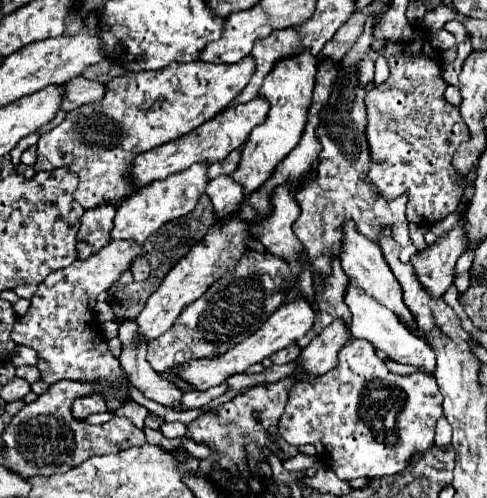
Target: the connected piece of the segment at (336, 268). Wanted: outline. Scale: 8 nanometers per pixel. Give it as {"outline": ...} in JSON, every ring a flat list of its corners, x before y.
{"outline":[[332,260,332,276,328,276,324,280,324,290,322,294,316,294,316,304,320,308,320,316,314,320,314,326,312,330,300,338,296,344,302,348,302,346,308,346,308,342,320,332,324,330,330,322,334,322,336,318,344,318,348,322,350,318,350,310,348,306,344,304,344,290,348,288,348,276,344,274,342,266,340,266,340,260]]}

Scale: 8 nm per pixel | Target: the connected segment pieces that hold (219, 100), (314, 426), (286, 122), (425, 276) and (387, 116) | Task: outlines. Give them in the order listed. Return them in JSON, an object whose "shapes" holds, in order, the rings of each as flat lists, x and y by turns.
{"shapes":[[[252,54,244,56,240,62,232,66,210,64,204,60,196,60,190,64,170,64,164,70,142,70,136,74,124,74,106,84,106,96,100,102,80,106,66,114,66,120,56,126,52,132,44,132,38,140,38,160,34,170,54,170,60,166,68,166,78,174,80,182,74,190,74,198,82,208,96,208,104,202,122,200,134,194,134,182,130,176,130,168,134,158,146,150,152,150,160,144,176,140,200,124,222,112,234,98,244,90,248,80,252,78,252,70,256,70,256,62,252,62]],[[352,338,342,350,340,360,334,370,312,380,312,382,296,382,288,392,286,410,278,422,280,436,292,444,314,444,318,450,318,458,324,466,328,466,340,480,354,478,380,478,394,476,402,472,412,456,424,454,434,446,434,430,436,422,442,418,442,398,436,386,434,376,426,374,392,374,384,362,376,356,374,348,366,340]],[[308,50,296,54,296,58,284,58,284,62,278,62,272,66,272,74,264,78,264,86,260,88,260,96,264,96,270,102,270,112,264,124,256,126,244,148,242,148,242,160,238,170,232,174,236,182,240,182,246,190,246,196,260,188,274,168,278,166,280,160,290,154,296,144,300,142,304,124,306,124,306,114,312,102,312,88,314,88,314,76,316,76,316,56,308,54]],[[462,216,460,224,446,238,430,244,430,248,418,252,410,260,416,280,424,286,424,290,428,290,428,294,432,294,432,298,442,298,454,282,454,264,464,252,464,220,466,218]],[[420,36,410,42,386,40,384,48,380,50,380,56,388,60,390,78,388,82,372,88,364,98,366,114,368,114,366,138,370,146,370,158,372,158,368,182,372,182,378,194,388,200,406,194,408,196,408,208,406,208,408,222,436,224,458,208,462,194,464,194,462,174,458,174,458,170,452,166,452,156,456,154,460,142,468,138,468,126,464,126,464,120,460,118,460,108,452,106,444,98,444,90,448,84,442,78,440,52,430,44,426,36]]]}

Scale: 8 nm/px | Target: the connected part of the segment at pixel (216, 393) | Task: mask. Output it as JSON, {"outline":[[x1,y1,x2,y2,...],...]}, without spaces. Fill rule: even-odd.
{"outline":[[224,382,224,386,214,386,212,390,204,390,204,394,196,394,196,392,186,392,184,394,184,402,182,406,188,410,188,408,202,408,206,404,210,404,214,398,220,398,222,394,226,394,228,390,228,384]]}

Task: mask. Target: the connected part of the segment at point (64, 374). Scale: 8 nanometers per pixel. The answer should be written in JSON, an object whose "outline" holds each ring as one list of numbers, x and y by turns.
{"outline":[[112,240,108,246,92,254,92,258,84,262,74,262,72,266,64,270,56,270,50,274,42,284,38,284,38,292,32,296,30,310,20,316,12,328,12,340,16,344,30,346,38,352,38,370,42,372,42,380,48,384,54,384,58,380,104,380,104,382,122,382,124,368,120,366,118,358,112,356,108,350,106,340,102,334,98,334,98,322,94,318,94,306,100,292,108,290,126,270,132,268,134,258,142,254,142,246,136,246,136,242,124,242,124,240]]}

